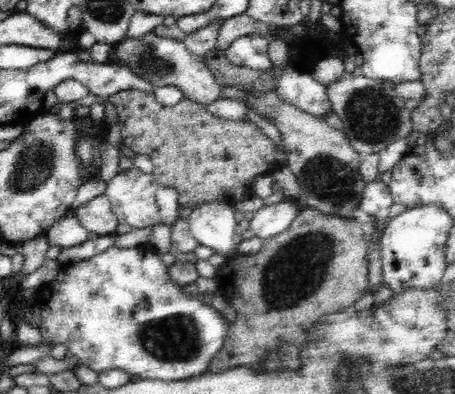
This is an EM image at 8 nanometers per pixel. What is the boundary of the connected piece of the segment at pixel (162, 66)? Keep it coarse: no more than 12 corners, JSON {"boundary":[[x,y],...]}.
{"boundary":[[125,37],[111,62],[129,66],[151,88],[175,86],[196,103],[222,87],[185,42]]}

